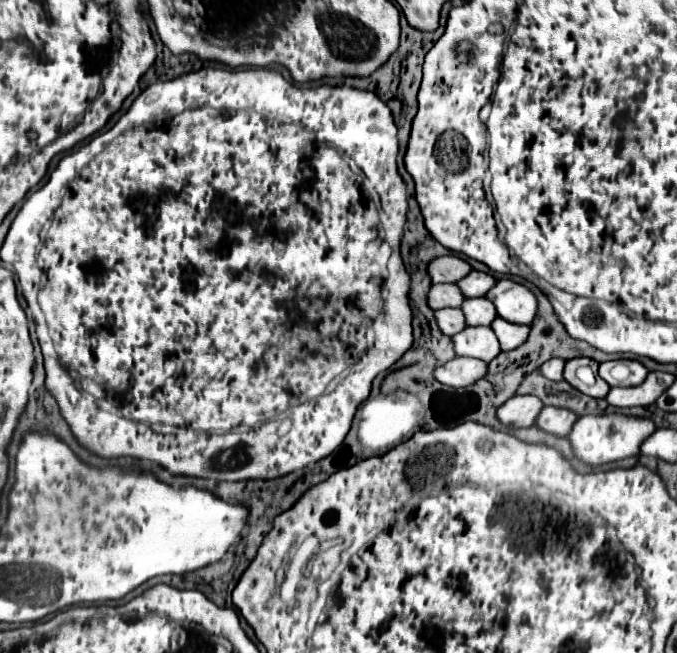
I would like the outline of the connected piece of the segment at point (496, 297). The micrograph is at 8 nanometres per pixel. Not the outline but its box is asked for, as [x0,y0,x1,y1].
[487,279,537,325]

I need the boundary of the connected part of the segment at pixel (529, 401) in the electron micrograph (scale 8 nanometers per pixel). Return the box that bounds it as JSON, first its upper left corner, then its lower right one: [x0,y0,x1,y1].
[497,395,545,427]

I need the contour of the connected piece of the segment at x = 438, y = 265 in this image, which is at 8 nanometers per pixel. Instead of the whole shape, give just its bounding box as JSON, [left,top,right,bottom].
[429,257,471,283]

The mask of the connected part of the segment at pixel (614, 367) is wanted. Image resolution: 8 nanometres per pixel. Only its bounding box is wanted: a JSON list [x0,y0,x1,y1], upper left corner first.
[599,359,647,387]

